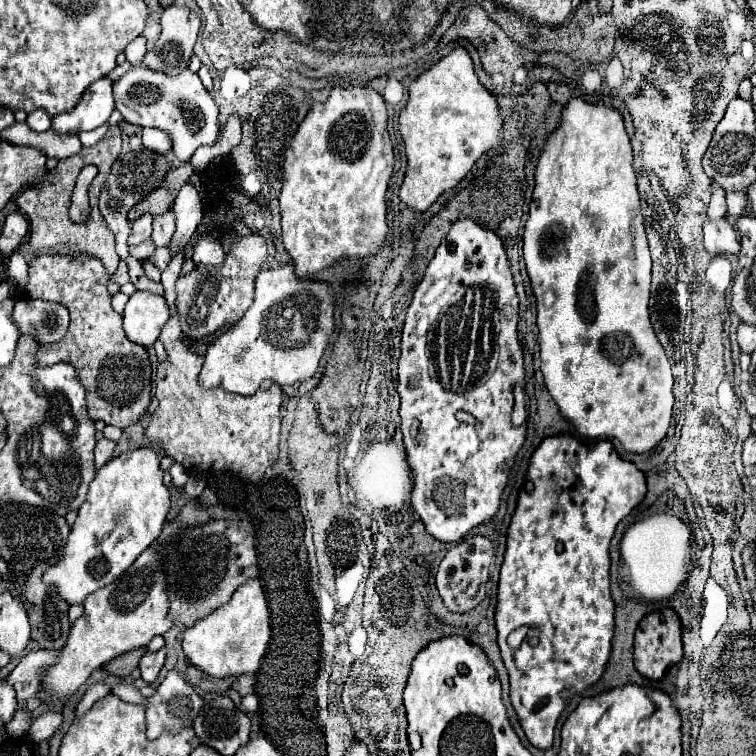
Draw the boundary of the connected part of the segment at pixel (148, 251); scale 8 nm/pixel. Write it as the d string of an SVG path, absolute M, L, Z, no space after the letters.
M146 240L146 242L142 242L142 244L130 246L130 256L134 256L134 258L140 260L140 262L148 260L152 254L154 254L154 244L152 244L152 240Z

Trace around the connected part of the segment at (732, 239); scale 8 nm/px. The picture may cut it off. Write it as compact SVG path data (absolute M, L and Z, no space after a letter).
M726 218L708 220L704 224L704 246L710 254L738 254L738 232Z

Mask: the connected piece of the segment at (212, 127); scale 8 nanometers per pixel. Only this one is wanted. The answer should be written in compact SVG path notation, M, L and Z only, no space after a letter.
M142 66L132 68L118 82L114 82L114 102L126 122L166 130L172 138L172 152L182 162L190 162L198 146L214 144L220 134L218 106L202 86L198 74L190 70L184 70L180 76L166 76Z

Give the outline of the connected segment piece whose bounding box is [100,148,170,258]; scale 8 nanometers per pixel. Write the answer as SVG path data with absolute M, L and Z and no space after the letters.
M146 148L138 150L138 152L128 152L126 156L118 158L112 166L110 178L100 194L100 212L104 222L108 224L108 228L114 232L116 236L116 246L118 246L118 254L122 258L128 256L128 240L131 232L131 222L128 220L128 210L138 204L142 198L146 198L154 188L160 186L160 182L164 180L166 172L170 170L170 160L158 152L148 152Z

